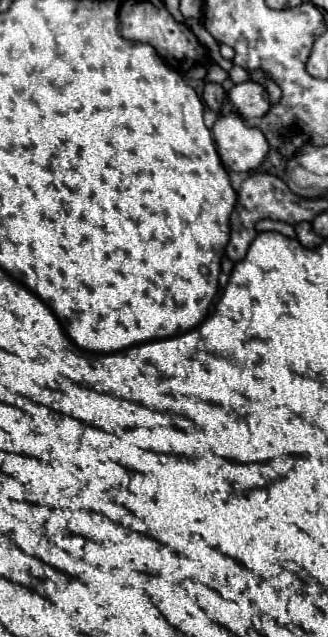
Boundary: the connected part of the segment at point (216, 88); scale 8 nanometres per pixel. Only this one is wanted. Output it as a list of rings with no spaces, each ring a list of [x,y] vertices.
[[[205,83],[203,99],[205,99],[205,103],[207,103],[213,111],[219,113],[221,103],[223,103],[223,99],[225,99],[225,89],[223,89],[223,85],[219,85],[219,83]]]

